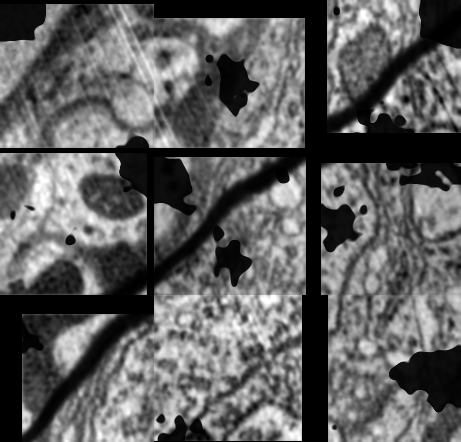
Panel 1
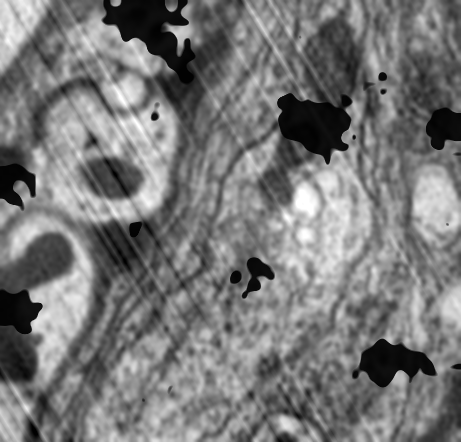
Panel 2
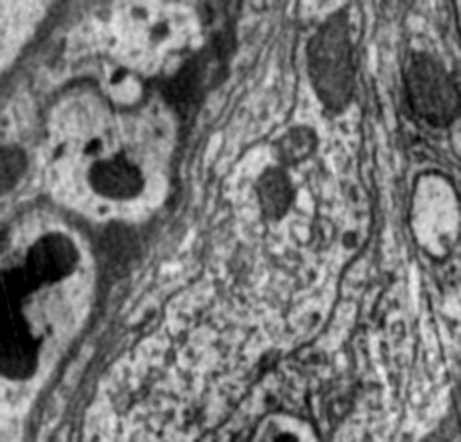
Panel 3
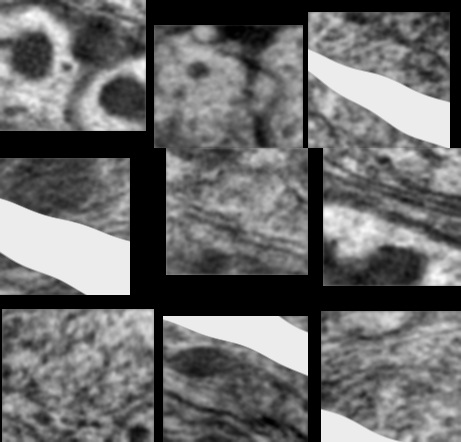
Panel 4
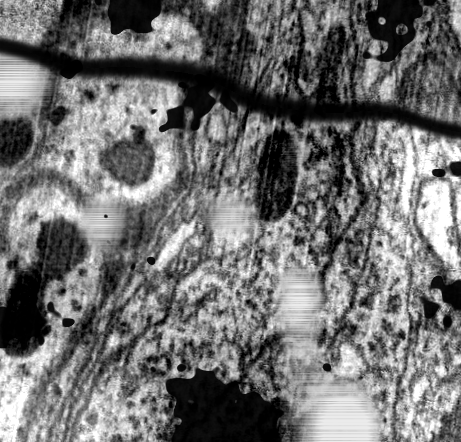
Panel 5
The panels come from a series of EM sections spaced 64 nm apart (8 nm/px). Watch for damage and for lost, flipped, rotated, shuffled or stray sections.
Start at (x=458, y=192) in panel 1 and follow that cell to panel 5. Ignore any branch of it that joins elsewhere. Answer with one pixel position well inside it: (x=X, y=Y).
(x=434, y=215)

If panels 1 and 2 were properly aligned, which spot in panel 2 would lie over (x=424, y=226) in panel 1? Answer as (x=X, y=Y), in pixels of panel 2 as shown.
(x=424, y=225)

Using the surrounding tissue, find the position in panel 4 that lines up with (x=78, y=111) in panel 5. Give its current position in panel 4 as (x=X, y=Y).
(x=0, y=99)

